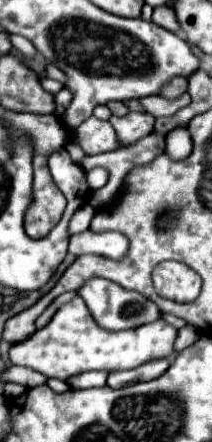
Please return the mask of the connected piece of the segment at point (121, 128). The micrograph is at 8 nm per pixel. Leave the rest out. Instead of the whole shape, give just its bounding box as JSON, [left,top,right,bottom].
[110,112,154,148]

